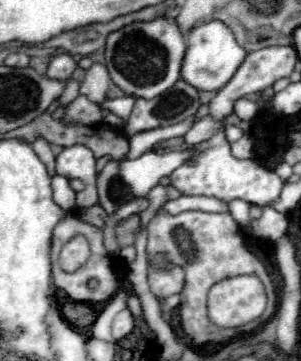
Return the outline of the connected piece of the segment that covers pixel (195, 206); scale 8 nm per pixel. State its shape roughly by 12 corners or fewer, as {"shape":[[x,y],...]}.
{"shape":[[181,196],[165,202],[161,212],[181,214],[185,210],[227,212],[217,198]]}

